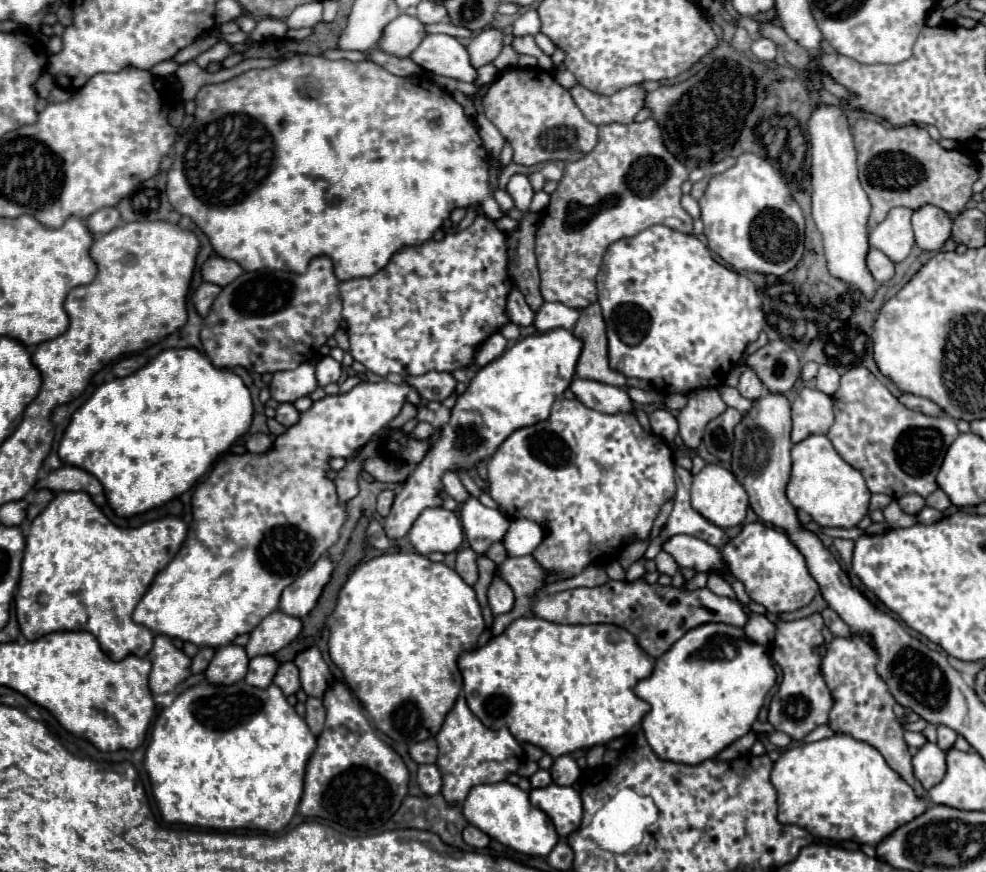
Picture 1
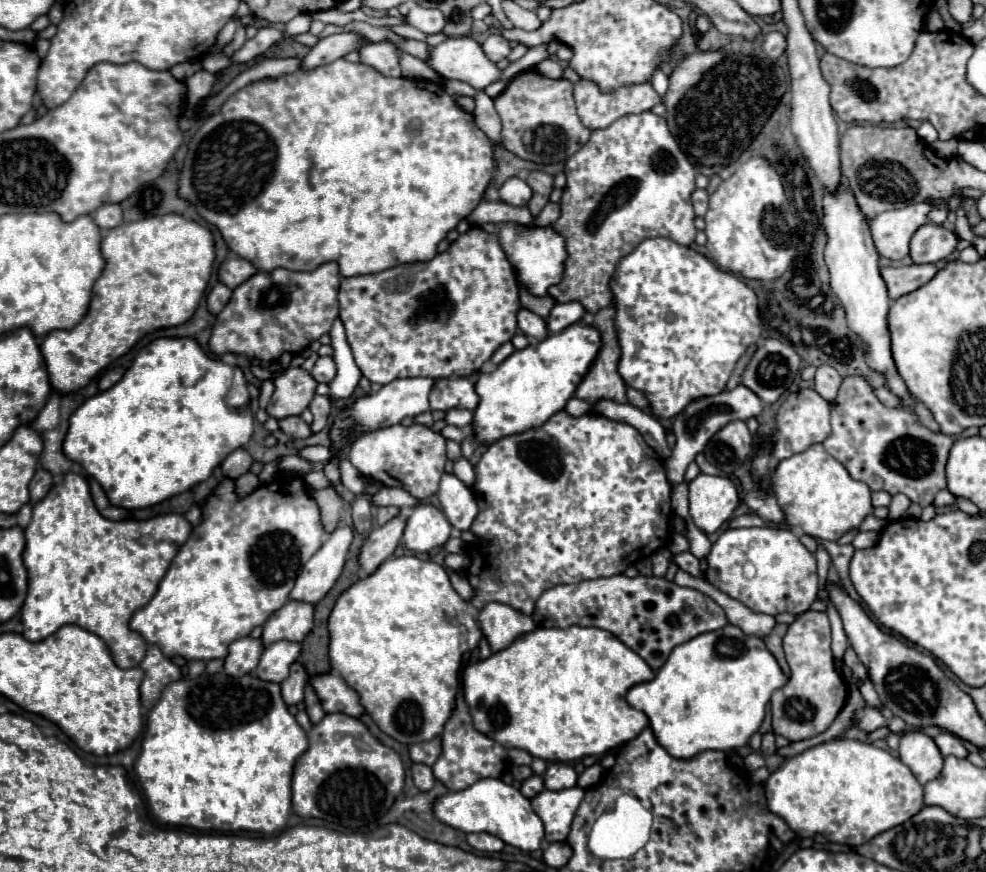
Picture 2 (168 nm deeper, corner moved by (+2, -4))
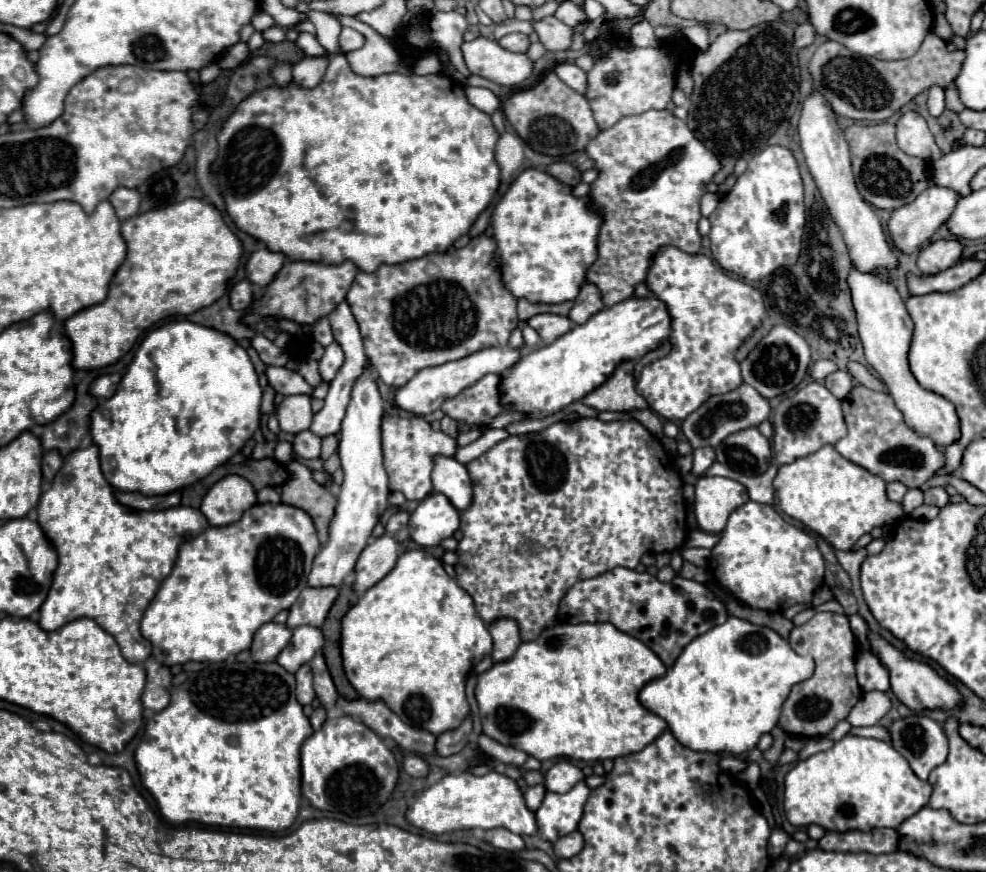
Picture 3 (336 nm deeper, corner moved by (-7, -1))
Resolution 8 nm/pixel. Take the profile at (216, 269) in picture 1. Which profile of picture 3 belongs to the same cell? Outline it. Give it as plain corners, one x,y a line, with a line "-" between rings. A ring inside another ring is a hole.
257,249
245,263
245,273
247,273
247,279
253,283
253,285
259,285
259,287
265,287
273,281
275,273
283,267
285,263
285,257
281,253
271,253
269,249

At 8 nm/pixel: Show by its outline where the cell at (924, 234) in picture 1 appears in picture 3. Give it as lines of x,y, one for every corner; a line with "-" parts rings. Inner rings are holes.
939,239
931,241
925,249
919,251
917,265
921,273
937,273
955,265
961,257
963,245
959,239

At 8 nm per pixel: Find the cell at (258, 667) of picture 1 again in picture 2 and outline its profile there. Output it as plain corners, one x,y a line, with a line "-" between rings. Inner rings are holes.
280,640
270,646
266,646
258,668
254,674
266,682
282,682
290,674
290,666
300,656
302,644
294,644
290,640

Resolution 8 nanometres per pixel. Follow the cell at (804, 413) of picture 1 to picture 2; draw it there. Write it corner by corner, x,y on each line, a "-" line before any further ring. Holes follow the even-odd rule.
802,388
792,392
774,416
774,432
772,432
772,456
776,460
786,460
798,452
808,450
812,444
824,442
830,436
830,404
812,388

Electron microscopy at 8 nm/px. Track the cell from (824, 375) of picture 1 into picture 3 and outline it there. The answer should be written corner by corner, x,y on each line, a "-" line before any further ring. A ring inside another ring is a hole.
835,371
835,373
827,375
825,387
827,387
837,399
845,399
847,393
853,389
853,377
851,377
849,371

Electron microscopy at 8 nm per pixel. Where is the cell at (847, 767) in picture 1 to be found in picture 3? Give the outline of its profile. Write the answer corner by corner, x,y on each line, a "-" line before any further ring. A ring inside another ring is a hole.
845,735
837,741
831,749
815,753
803,761
797,761
793,769
785,775
785,789
783,789
783,809
795,827
809,827
821,825
827,831
871,831
881,827
899,827
905,819
921,811
931,797
931,785
921,781
909,767
907,759
899,755
889,743
879,739
865,739
865,737
851,737

